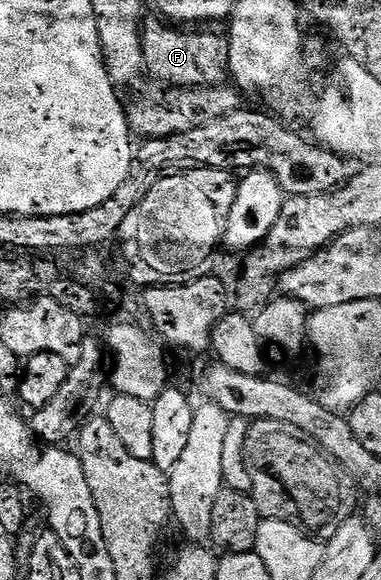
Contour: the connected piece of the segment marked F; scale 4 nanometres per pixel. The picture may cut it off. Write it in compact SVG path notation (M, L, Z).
M152 18L153 20L146 19L144 21L141 37L143 38L143 56L145 58L145 70L146 73L151 77L154 76L154 81L160 82L165 86L172 86L175 88L214 88L215 86L219 86L220 84L226 83L230 79L229 74L229 41L226 39L224 35L221 36L217 32L197 32L201 30L186 30L181 26L174 26L172 23L166 22L161 18Z

